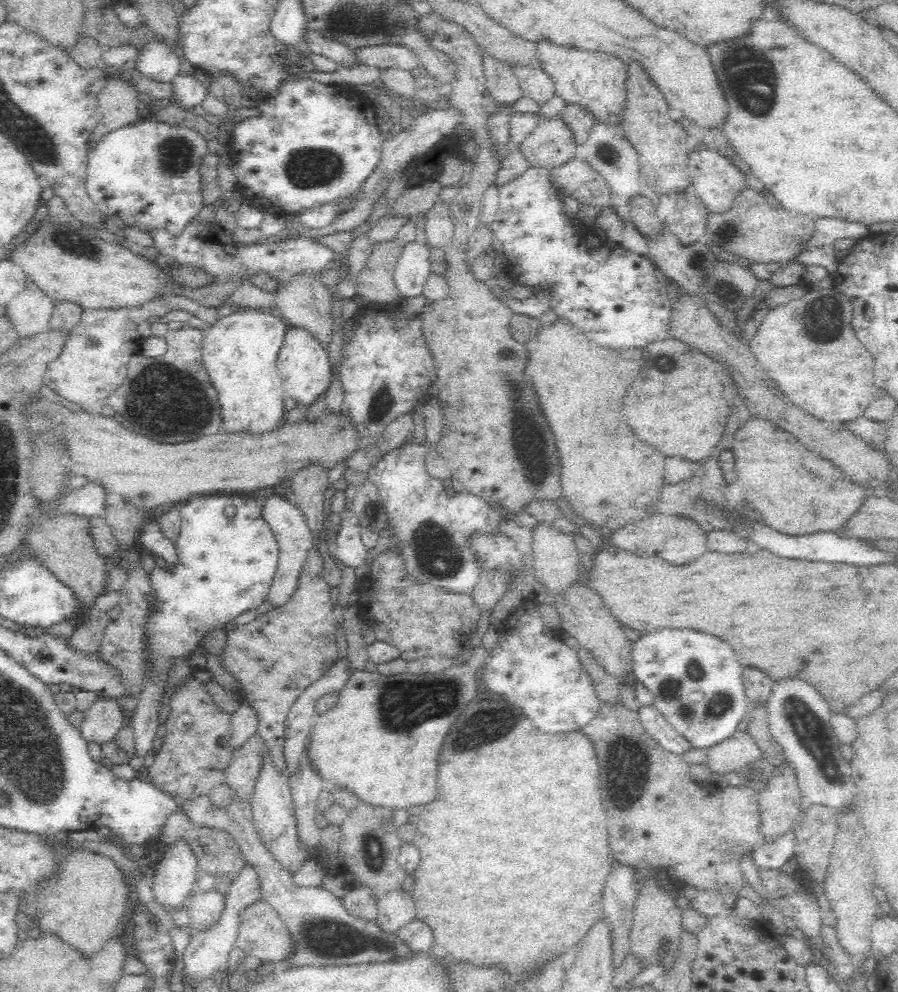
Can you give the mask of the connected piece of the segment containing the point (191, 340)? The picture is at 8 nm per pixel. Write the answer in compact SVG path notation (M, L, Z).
M185 325L178 330L169 330L164 337L168 345L168 351L163 356L144 356L134 354L130 357L128 376L126 380L108 394L106 404L114 408L114 412L122 414L126 422L130 422L130 428L146 438L152 438L156 442L186 442L206 434L216 434L223 430L222 408L218 402L218 389L207 374L203 366L202 346L203 331Z

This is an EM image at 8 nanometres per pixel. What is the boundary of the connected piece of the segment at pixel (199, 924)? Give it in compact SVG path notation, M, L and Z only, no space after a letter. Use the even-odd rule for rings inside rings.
M214 888L192 892L186 902L190 911L190 928L196 930L213 927L224 910L226 897Z

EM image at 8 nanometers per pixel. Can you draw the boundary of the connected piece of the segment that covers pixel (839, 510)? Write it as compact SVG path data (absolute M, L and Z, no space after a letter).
M750 416L746 422L742 422L732 436L729 449L735 460L736 482L746 498L745 504L780 532L806 534L837 529L856 512L866 494L863 488L848 481L831 462L816 453L808 452L794 434L764 417Z

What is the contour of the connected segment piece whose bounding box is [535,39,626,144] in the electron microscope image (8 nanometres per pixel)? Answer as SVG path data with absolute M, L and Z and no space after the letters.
M540 39L535 43L539 64L555 82L555 94L567 101L561 110L562 116L576 131L578 143L585 141L586 134L596 120L620 123L618 120L626 82L626 64L621 57L600 49L558 44L550 39Z

